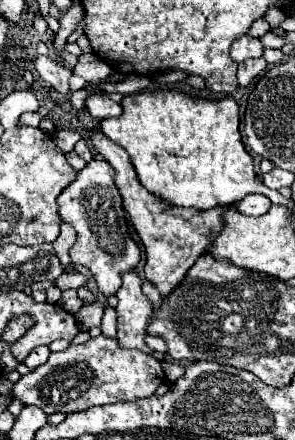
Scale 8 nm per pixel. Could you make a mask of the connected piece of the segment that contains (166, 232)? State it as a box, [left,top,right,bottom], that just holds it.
[89,128,235,298]

